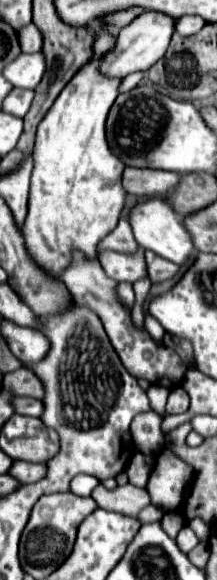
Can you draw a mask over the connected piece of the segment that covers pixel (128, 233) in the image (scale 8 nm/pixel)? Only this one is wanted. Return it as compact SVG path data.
M122 215L120 221L118 221L118 227L100 241L98 253L106 251L106 249L130 253L130 251L136 251L136 247L138 247L138 243L134 241L134 235L132 235L132 229L130 229L130 223L128 223L128 215Z

